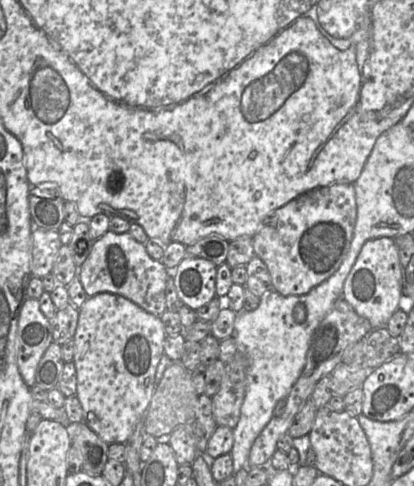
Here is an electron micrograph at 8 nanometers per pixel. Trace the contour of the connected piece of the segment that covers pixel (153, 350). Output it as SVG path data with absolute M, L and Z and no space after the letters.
M109 292L88 297L79 308L72 362L76 368L76 397L83 409L83 422L104 442L125 444L143 418L155 391L155 375L164 353L167 334L160 316L145 311L131 300Z

